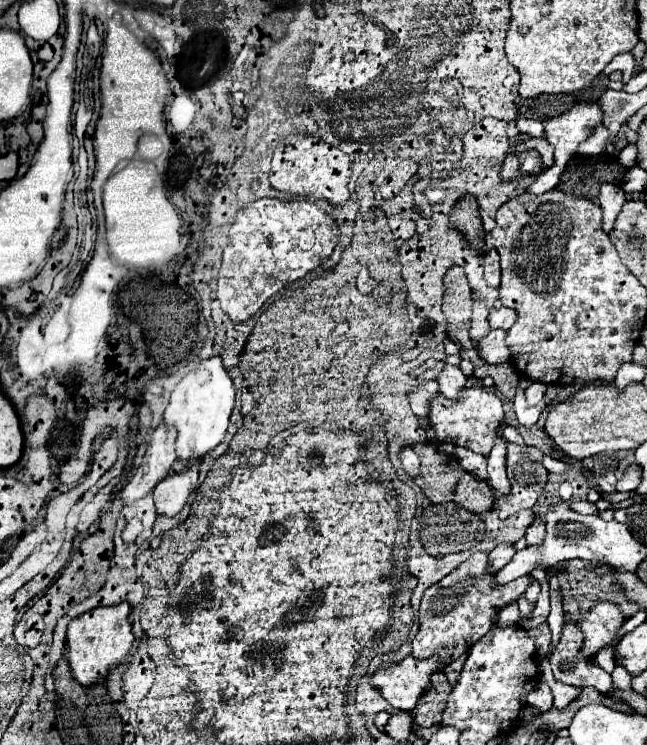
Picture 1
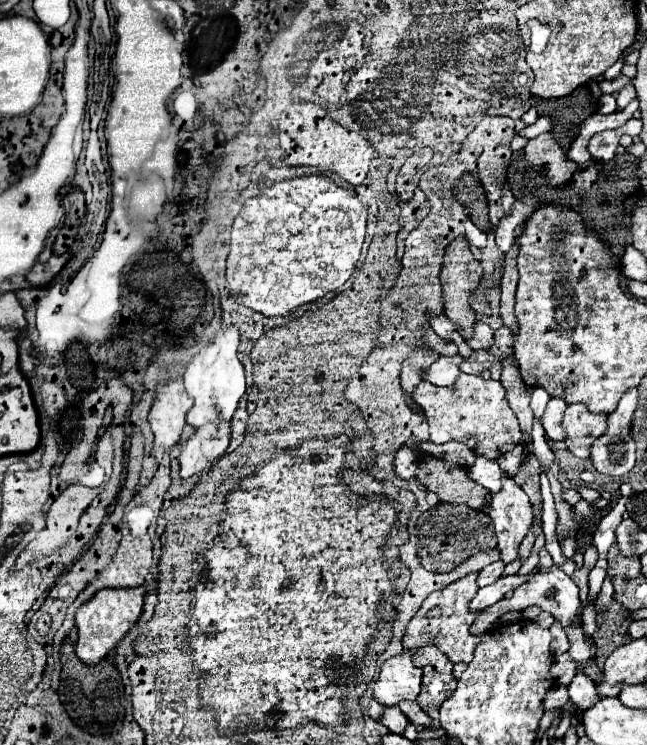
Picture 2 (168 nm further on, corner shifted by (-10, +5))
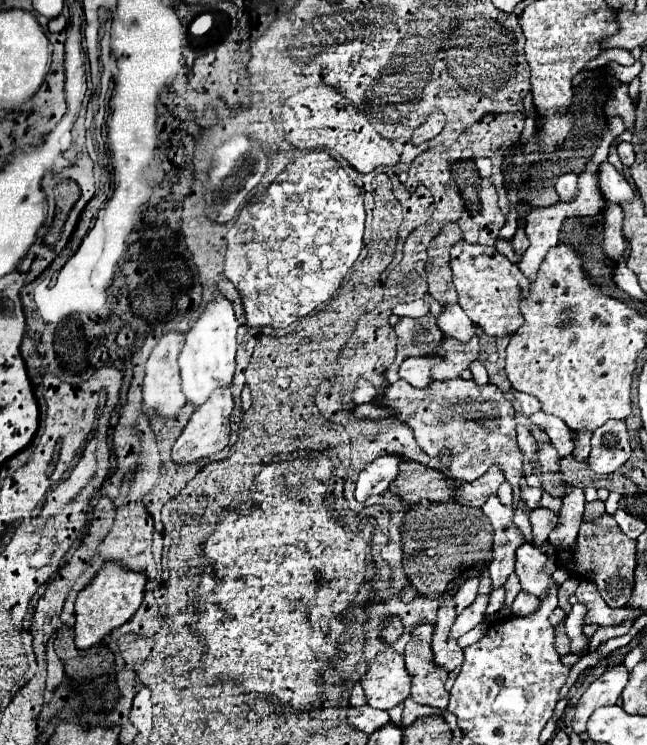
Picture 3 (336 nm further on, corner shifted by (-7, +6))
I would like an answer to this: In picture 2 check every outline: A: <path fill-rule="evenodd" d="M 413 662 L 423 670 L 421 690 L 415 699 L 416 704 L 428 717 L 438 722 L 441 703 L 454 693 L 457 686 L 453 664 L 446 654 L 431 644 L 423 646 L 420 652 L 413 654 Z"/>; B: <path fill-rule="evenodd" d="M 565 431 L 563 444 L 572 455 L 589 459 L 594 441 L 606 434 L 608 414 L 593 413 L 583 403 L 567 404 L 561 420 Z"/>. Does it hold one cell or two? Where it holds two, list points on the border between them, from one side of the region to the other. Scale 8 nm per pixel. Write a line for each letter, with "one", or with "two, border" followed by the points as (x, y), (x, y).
A: one
B: one

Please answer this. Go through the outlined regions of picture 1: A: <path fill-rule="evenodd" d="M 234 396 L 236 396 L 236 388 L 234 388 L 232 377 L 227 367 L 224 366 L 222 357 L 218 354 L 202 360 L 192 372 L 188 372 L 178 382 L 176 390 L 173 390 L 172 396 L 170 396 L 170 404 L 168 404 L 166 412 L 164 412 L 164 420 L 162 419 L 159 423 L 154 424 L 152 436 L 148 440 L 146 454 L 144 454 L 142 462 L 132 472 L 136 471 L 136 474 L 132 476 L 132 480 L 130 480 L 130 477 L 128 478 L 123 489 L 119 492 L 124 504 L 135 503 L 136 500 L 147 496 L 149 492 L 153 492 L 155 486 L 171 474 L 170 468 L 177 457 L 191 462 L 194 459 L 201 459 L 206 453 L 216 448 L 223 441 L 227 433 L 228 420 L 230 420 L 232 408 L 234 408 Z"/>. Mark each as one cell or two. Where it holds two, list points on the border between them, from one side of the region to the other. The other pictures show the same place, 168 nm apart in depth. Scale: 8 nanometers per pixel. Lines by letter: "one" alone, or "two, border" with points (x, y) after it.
A: two, border (163, 420), (171, 424), (176, 431), (174, 451), (177, 456)

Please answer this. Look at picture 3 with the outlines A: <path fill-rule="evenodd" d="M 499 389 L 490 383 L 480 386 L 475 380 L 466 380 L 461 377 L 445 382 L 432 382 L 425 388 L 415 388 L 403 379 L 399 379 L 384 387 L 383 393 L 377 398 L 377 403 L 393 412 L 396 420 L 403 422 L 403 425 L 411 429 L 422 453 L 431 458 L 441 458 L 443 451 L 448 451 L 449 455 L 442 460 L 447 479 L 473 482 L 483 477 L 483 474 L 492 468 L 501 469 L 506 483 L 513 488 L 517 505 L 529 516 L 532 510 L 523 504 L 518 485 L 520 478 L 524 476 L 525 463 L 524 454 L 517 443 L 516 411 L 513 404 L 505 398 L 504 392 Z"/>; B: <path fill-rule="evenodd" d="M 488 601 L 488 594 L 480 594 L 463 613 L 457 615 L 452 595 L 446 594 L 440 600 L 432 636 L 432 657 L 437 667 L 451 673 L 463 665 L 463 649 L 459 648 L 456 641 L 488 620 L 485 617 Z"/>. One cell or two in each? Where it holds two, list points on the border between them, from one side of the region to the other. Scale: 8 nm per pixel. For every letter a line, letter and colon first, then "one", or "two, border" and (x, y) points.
A: one
B: two, border (457, 615), (449, 629), (449, 637), (455, 641)

